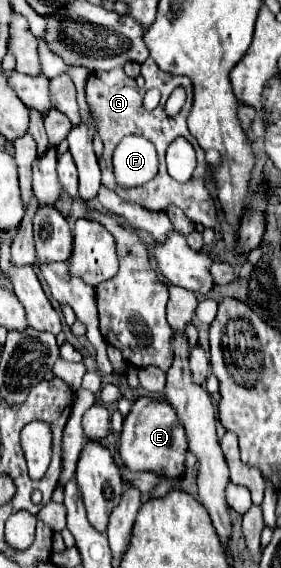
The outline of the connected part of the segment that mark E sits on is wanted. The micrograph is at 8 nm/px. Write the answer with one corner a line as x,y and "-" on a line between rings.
136,399
132,411
124,419
124,429
120,437
120,455
124,465
130,471
154,471
160,477
182,479
186,473
186,451
188,437
184,425
176,415
176,409
164,399

